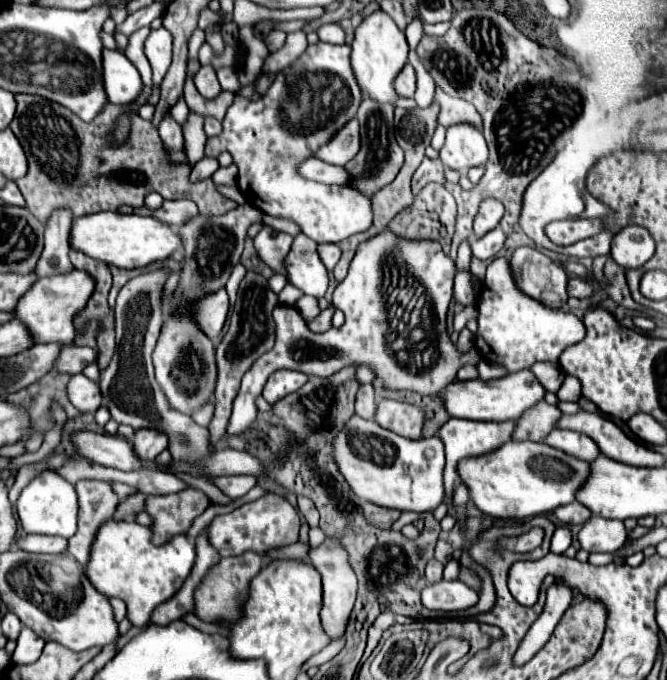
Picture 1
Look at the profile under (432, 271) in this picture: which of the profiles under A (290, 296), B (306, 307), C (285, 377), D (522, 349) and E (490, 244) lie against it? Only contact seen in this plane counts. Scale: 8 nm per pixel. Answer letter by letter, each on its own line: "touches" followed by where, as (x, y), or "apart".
A: touches (287, 304)
B: touches (301, 313)
C: touches (278, 370)
D: touches (478, 351)
E: apart

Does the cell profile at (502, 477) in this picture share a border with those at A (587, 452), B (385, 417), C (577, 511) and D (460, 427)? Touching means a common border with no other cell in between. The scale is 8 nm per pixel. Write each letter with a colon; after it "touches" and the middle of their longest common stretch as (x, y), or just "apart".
A: touches (565, 452)
B: apart
C: touches (563, 504)
D: touches (477, 456)

